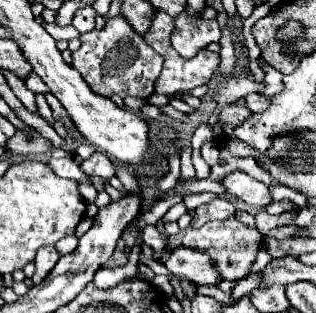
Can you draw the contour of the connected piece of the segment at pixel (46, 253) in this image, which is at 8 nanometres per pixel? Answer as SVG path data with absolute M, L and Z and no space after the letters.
M43 246L37 250L37 256L35 256L35 274L33 274L33 282L39 284L43 280L43 276L47 276L53 268L53 264L57 264L59 260L59 252L55 246Z

